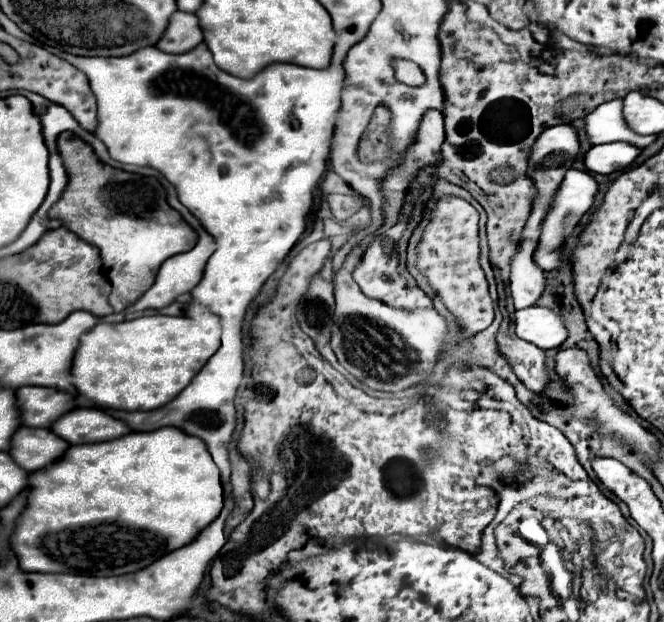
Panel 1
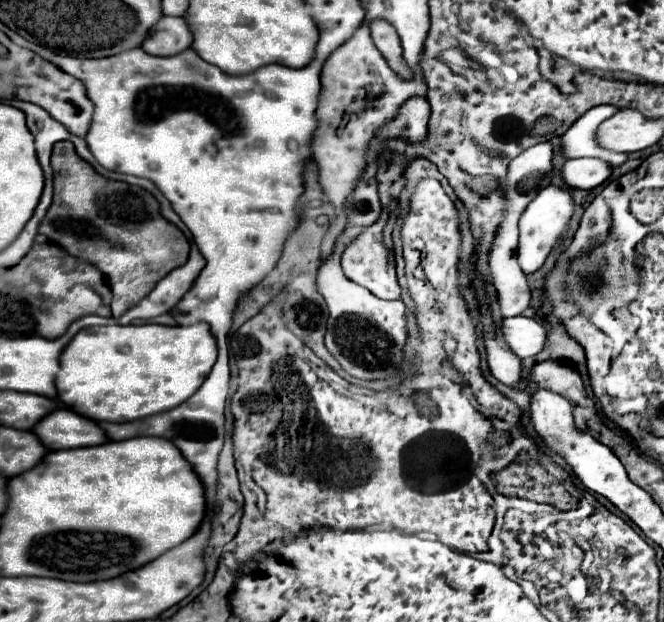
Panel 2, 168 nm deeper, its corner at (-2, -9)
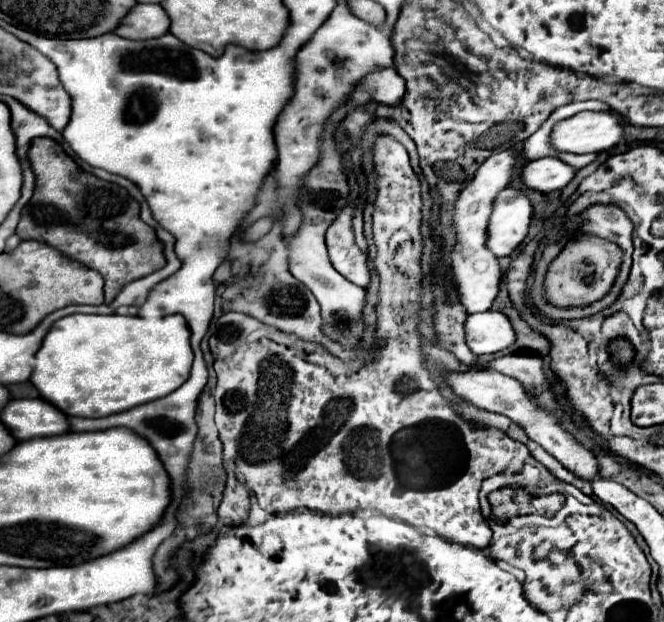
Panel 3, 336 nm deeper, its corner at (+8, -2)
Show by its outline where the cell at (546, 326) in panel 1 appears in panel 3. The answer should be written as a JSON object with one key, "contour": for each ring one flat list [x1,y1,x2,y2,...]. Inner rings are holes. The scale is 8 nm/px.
{"contour":[[487,310,469,314,465,320,465,342,473,354,493,354,515,342,513,326,503,312]]}

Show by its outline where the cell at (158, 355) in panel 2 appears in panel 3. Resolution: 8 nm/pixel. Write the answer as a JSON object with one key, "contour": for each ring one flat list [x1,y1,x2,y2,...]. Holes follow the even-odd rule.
{"contour":[[71,314,57,320,49,334,43,338,41,348,33,360,31,382,49,404,57,406,67,416,103,418,117,412,131,410,145,402,153,402,177,390,189,376,193,350,189,344,189,328,181,314,161,318,141,316,97,316,97,314]]}

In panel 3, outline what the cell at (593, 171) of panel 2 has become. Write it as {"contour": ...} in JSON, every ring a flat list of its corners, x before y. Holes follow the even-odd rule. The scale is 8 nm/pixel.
{"contour":[[539,158,539,160,527,162,521,168,519,178,525,188,545,194,567,186,569,180,575,176,575,172,577,172,575,168,567,166,559,158]]}

